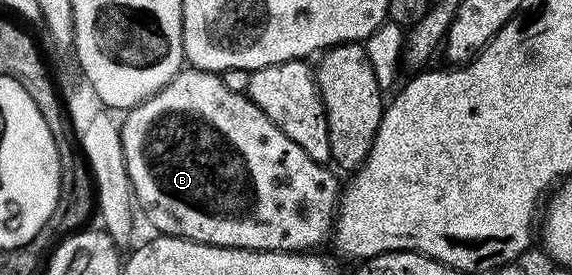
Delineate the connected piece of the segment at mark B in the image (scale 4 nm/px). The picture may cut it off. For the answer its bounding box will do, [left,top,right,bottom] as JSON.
[119,66,342,252]

